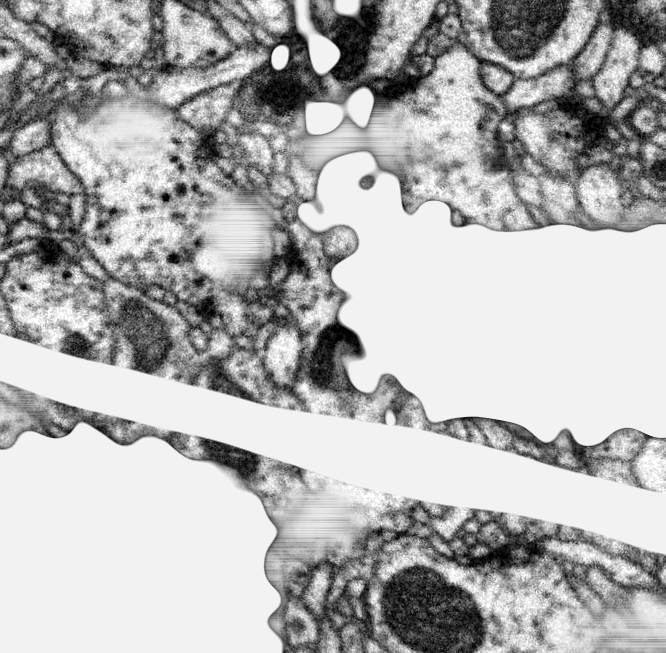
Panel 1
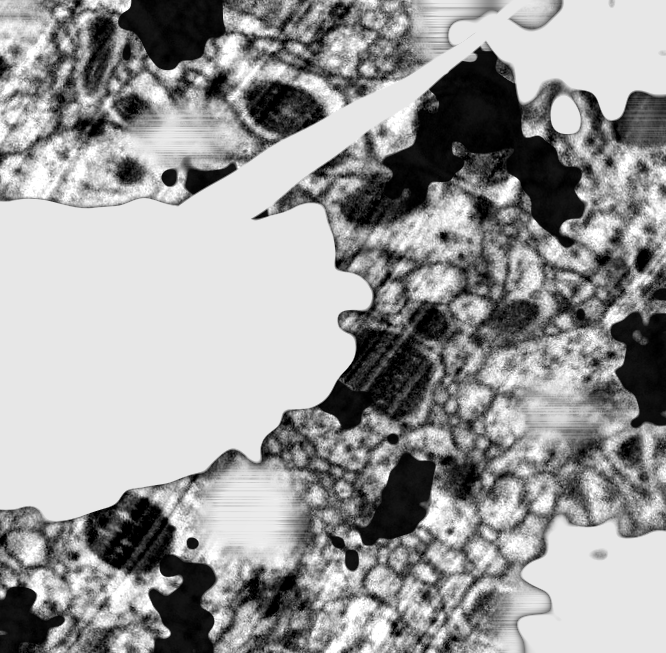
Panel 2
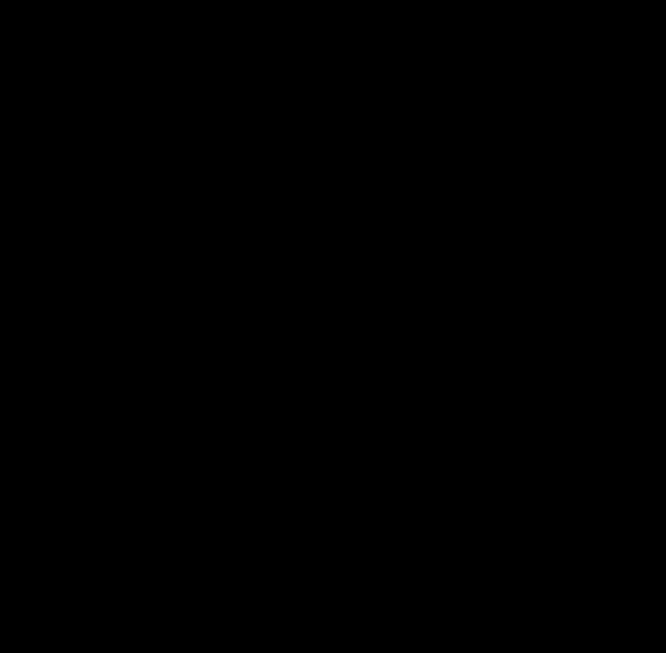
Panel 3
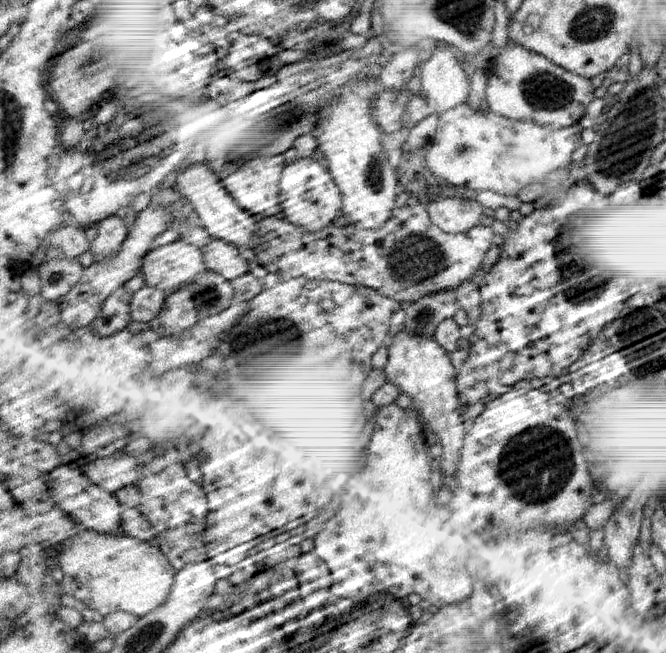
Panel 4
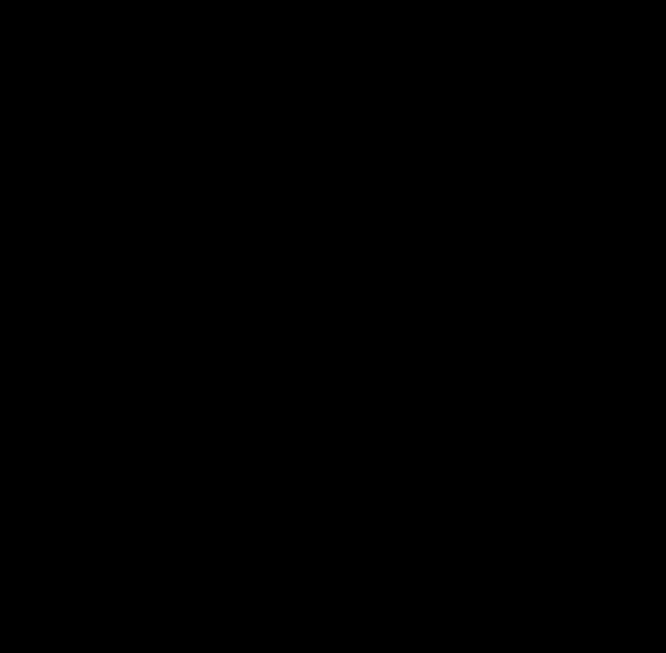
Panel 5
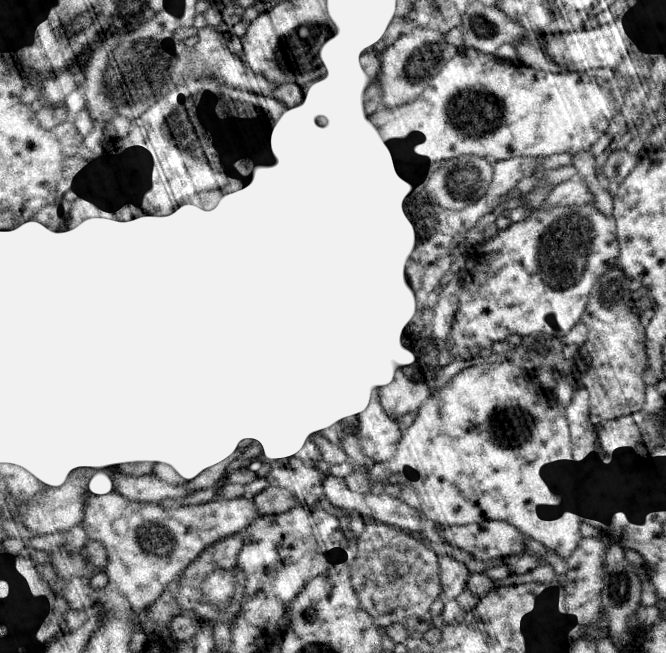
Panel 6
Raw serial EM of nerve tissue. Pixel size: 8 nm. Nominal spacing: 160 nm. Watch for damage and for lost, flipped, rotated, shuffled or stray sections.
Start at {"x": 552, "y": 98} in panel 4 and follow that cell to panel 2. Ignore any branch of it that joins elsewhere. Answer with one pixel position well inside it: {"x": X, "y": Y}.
{"x": 10, "y": 128}

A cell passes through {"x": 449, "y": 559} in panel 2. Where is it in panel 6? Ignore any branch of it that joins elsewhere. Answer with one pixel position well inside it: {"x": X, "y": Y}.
{"x": 215, "y": 472}

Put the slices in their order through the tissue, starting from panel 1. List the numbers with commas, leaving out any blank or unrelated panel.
1, 4, 2, 6

